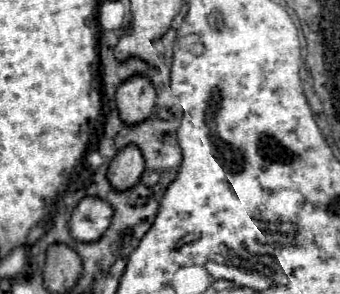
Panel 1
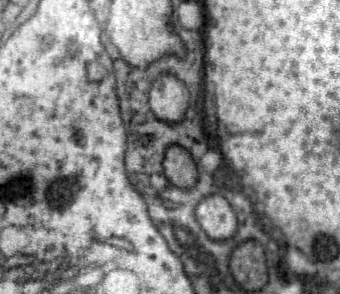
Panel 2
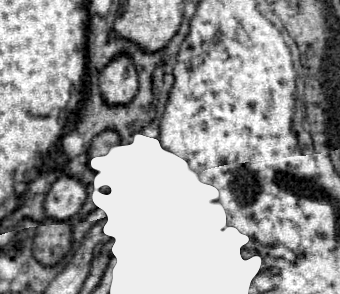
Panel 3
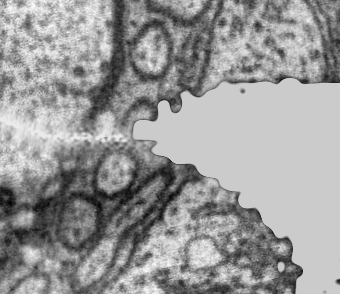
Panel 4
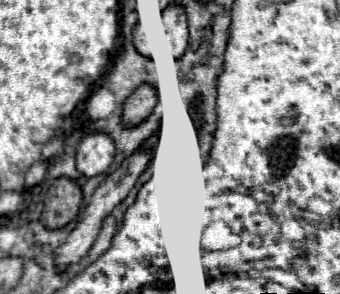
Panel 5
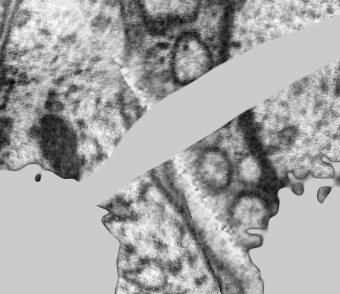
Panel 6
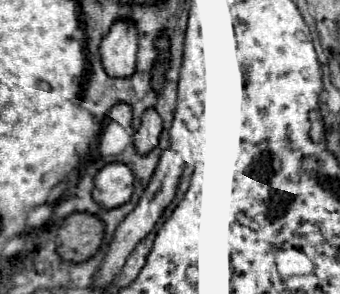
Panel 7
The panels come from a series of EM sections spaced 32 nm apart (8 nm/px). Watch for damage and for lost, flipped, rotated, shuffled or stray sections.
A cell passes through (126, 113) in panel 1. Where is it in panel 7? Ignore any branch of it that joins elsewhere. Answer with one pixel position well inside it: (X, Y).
(119, 52)

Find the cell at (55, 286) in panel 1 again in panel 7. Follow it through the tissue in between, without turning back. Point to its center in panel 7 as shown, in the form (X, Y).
(80, 237)

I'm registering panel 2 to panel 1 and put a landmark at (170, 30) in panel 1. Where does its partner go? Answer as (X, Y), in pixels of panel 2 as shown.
(118, 60)

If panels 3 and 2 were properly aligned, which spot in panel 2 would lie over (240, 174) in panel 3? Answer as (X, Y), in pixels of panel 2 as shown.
(63, 185)

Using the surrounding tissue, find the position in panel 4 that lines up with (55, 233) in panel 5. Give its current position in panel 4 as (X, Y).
(77, 249)

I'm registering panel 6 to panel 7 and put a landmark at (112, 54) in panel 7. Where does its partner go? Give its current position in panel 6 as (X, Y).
(198, 59)

